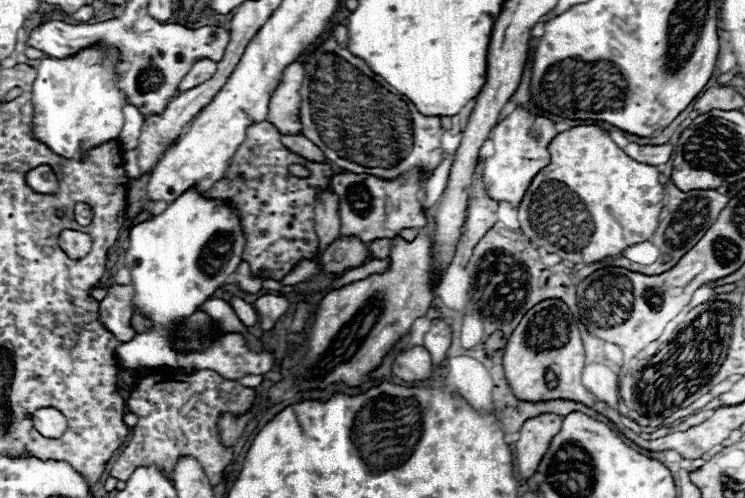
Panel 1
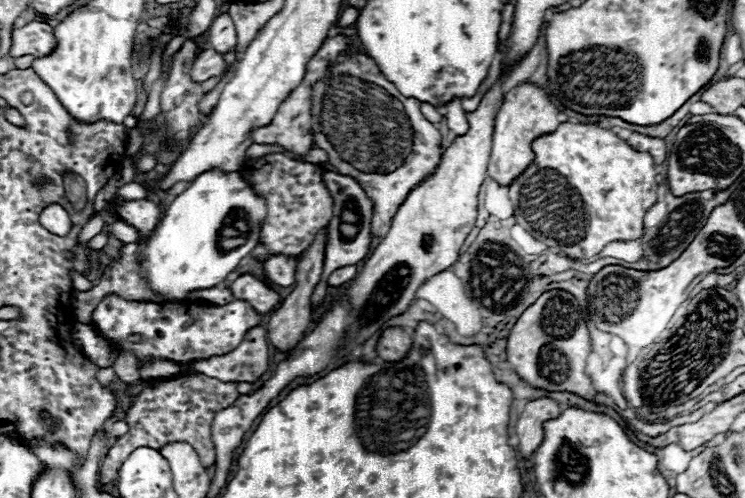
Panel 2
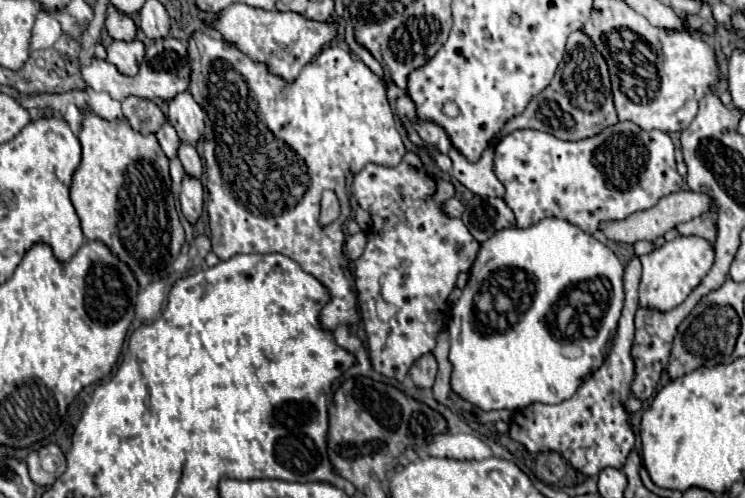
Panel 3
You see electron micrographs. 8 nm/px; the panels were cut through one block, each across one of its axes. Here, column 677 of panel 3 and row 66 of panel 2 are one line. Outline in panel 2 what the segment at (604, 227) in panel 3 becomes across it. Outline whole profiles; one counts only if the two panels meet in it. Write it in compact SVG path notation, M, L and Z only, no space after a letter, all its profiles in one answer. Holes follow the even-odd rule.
M204 50L194 60L192 70L190 70L190 78L194 82L206 82L208 78L220 76L222 72L224 72L224 54L216 52L216 50Z

